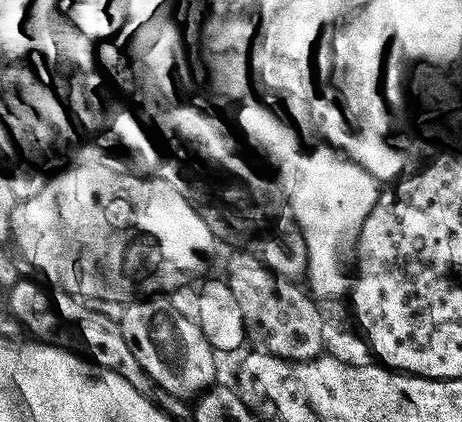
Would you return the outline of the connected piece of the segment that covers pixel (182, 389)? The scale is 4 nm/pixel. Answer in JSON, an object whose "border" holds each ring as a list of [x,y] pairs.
{"border":[[[137,299],[123,309],[124,314],[119,314],[118,320],[126,347],[134,351],[138,367],[150,375],[159,389],[178,398],[195,399],[217,380],[217,354],[195,321],[177,317],[160,299]]]}

